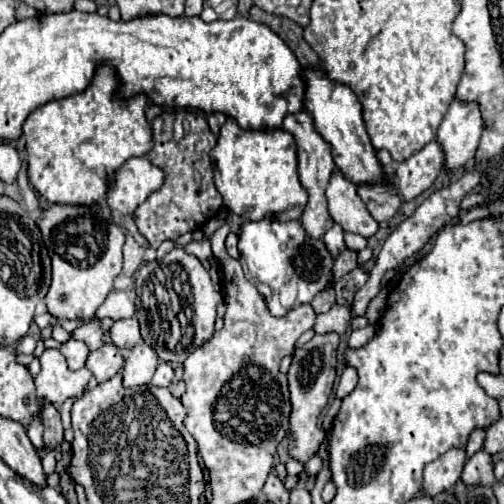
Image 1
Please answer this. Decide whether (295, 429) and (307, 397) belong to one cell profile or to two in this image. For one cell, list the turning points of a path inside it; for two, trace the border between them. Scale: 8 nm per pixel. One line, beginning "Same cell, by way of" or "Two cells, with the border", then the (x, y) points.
Same cell, by way of (301, 413)

